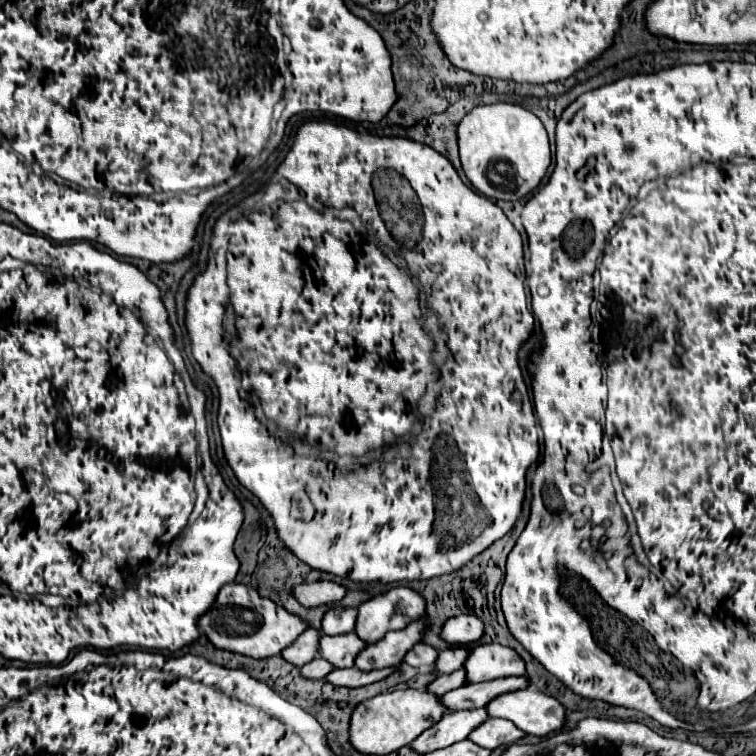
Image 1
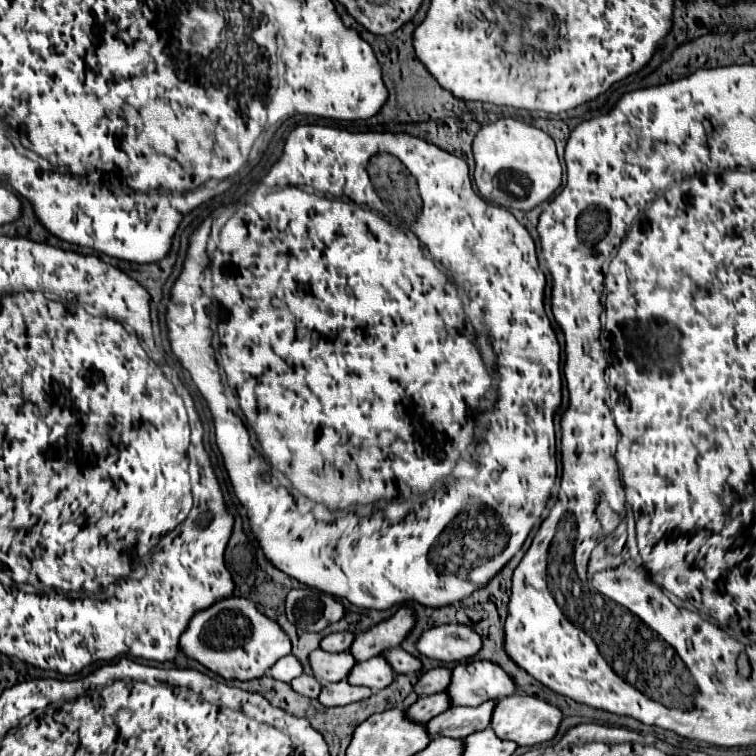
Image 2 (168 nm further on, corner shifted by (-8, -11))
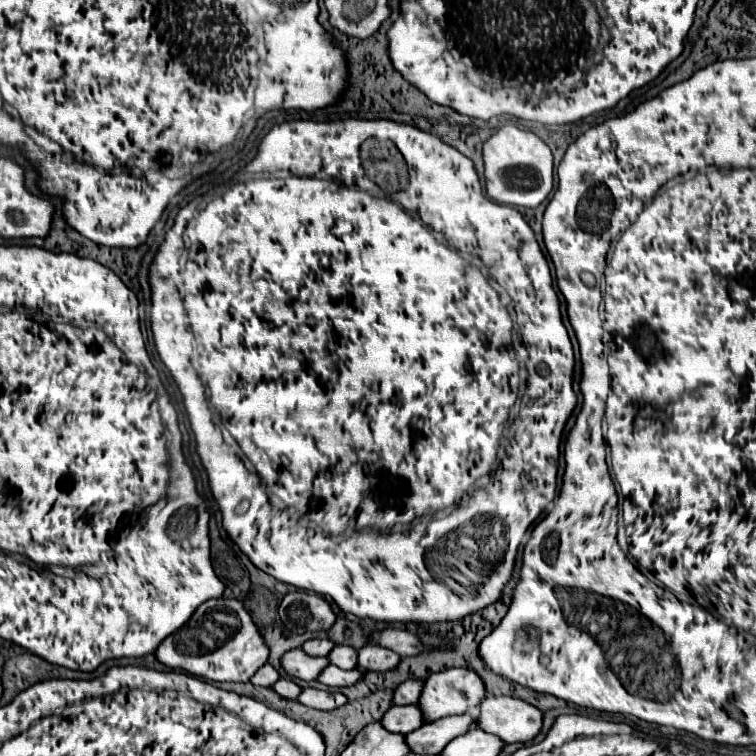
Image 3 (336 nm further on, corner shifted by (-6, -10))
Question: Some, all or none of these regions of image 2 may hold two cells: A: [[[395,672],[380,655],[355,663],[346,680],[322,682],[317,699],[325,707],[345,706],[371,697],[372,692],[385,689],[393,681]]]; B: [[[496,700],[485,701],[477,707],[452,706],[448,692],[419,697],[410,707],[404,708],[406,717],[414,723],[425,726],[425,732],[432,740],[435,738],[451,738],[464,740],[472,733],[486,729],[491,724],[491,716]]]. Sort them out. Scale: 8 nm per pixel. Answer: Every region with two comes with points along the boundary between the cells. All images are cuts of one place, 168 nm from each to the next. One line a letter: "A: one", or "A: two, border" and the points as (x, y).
A: two, border (346, 679), (350, 684), (366, 686), (372, 691)
B: two, border (452, 706), (433, 716), (423, 725)

